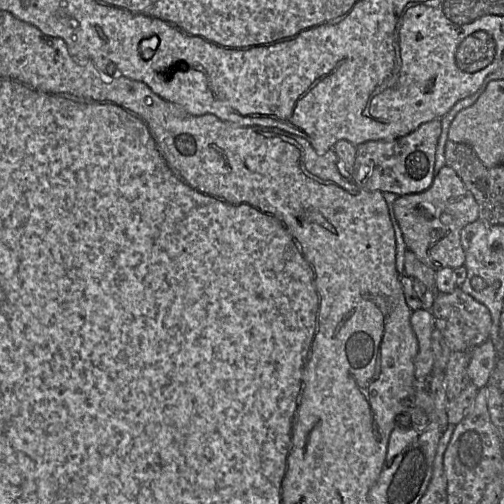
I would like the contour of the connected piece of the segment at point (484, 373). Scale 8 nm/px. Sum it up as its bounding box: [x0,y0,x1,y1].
[467,339,499,389]

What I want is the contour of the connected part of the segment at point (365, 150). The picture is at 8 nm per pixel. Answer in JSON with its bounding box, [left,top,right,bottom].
[353,119,441,196]

